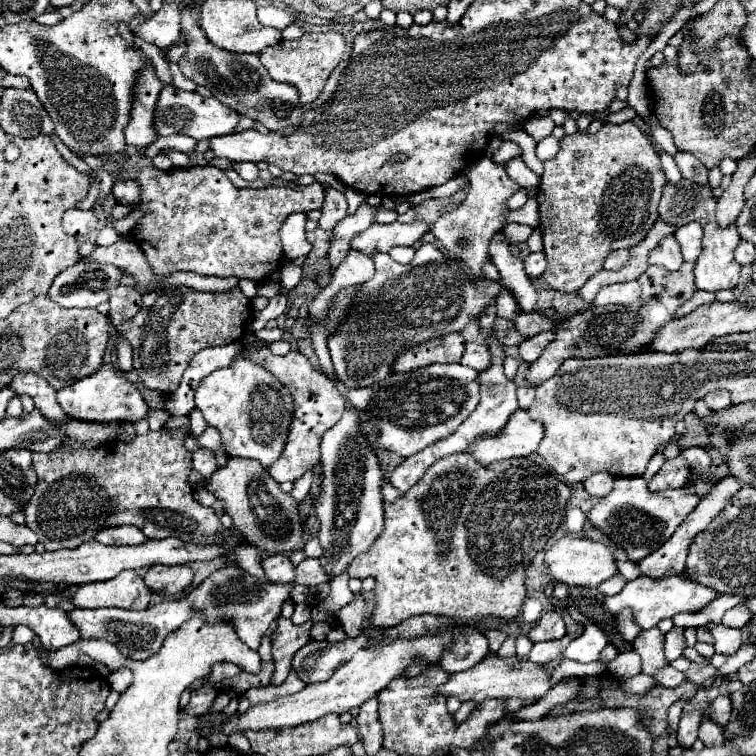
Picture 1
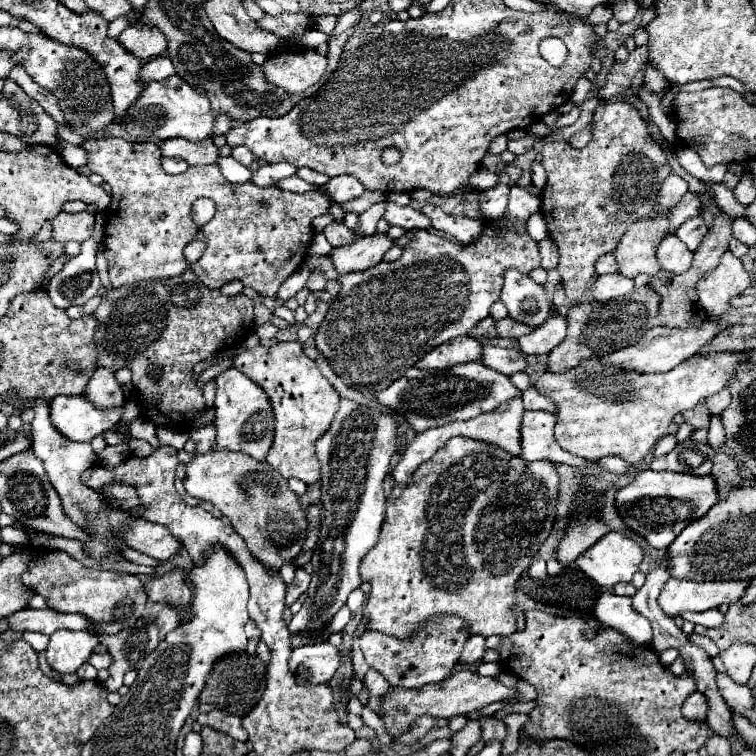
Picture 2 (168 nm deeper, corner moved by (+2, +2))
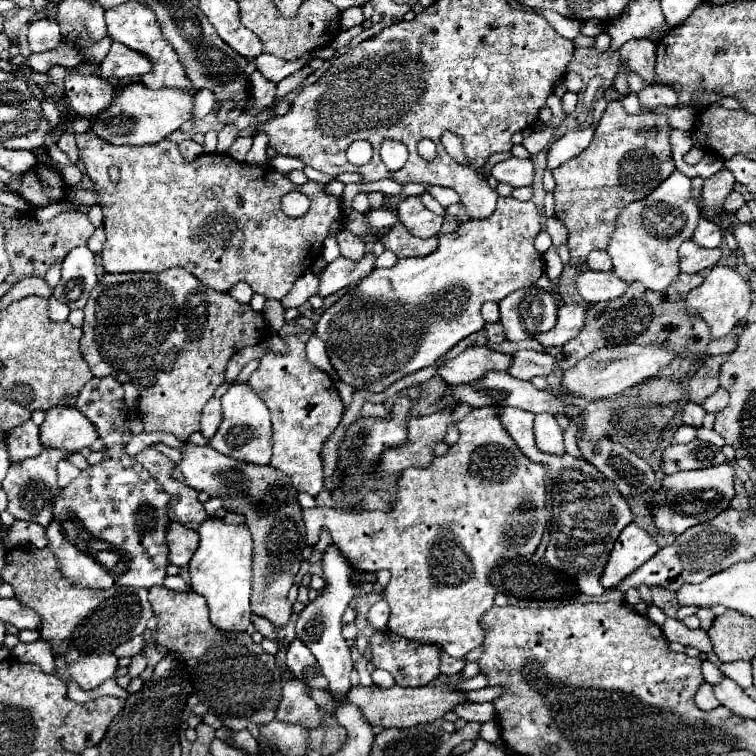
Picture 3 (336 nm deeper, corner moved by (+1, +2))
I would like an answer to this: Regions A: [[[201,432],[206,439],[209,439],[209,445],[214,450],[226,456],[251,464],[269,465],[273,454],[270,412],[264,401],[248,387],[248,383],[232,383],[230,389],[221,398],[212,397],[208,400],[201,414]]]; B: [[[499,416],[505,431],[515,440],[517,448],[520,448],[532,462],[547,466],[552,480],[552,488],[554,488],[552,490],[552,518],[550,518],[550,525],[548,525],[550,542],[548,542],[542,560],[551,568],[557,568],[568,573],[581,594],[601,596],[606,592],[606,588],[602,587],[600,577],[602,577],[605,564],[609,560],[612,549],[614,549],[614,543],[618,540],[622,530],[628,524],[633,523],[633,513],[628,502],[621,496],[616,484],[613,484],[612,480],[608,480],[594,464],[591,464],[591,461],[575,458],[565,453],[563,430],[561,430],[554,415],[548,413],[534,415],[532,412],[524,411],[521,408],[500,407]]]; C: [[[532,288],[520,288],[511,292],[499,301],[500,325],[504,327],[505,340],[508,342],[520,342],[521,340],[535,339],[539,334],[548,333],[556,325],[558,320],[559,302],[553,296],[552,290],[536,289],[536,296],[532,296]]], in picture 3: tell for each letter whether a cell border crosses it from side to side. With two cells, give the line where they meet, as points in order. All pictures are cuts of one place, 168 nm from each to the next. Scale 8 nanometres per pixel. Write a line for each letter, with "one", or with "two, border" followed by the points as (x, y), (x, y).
A: two, border (220, 398), (222, 416), (216, 431), (210, 439)
B: two, border (535, 415), (532, 422), (532, 431), (536, 445), (547, 453), (557, 455), (565, 453)
C: one

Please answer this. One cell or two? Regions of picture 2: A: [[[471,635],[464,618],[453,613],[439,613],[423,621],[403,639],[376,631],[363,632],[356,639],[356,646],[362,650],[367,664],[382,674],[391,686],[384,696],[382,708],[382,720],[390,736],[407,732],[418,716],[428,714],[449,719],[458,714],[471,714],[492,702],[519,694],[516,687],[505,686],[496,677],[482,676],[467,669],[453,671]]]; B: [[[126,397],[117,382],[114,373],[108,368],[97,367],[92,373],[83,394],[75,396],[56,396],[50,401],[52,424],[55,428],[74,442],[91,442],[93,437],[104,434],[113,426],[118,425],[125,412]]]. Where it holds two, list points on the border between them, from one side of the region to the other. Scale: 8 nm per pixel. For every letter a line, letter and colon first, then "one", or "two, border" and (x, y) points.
A: two, border (454, 672), (440, 681), (424, 683), (418, 687), (391, 687)
B: two, border (83, 394), (96, 406), (105, 409), (110, 406), (123, 405)

